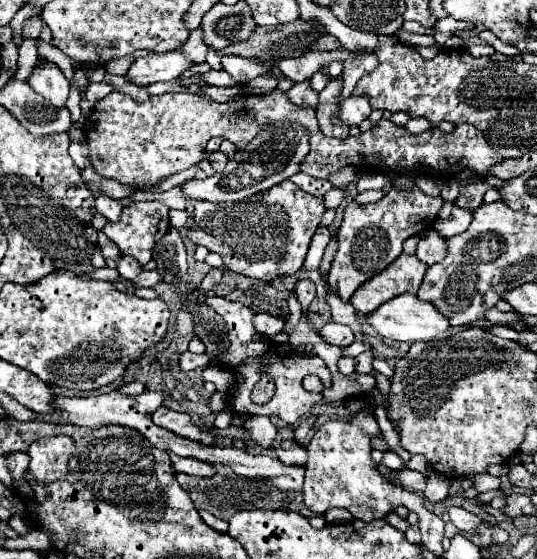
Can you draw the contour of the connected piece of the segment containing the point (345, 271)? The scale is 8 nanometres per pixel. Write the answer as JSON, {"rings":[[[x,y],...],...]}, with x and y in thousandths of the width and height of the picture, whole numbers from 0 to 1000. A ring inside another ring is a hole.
{"rings":[[[732,333],[706,361],[695,365],[654,361],[639,379],[639,397],[631,408],[631,447],[613,487],[613,515],[646,540],[676,504],[717,483],[747,454],[747,436],[762,422],[777,422],[803,408],[821,369],[821,351],[795,351],[777,333]]]}

